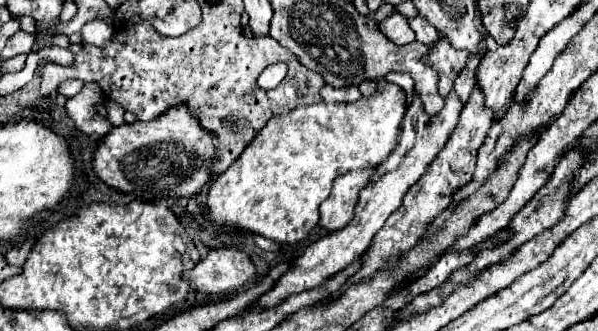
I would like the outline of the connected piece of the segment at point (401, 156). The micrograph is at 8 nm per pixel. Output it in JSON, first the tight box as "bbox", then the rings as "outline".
{"bbox":[249,90,463,308],"outline":[[[451,90],[443,100],[445,100],[445,106],[441,108],[441,112],[427,114],[421,98],[415,94],[415,98],[413,98],[413,102],[407,108],[407,114],[403,118],[401,134],[397,136],[397,146],[375,168],[375,174],[369,178],[367,186],[361,190],[359,202],[355,206],[353,220],[343,230],[331,232],[331,234],[323,236],[321,240],[317,240],[315,244],[311,244],[305,250],[305,254],[295,262],[295,266],[289,268],[277,280],[277,284],[269,292],[265,292],[259,300],[255,300],[249,308],[253,308],[253,306],[261,306],[261,308],[273,306],[273,304],[283,302],[285,296],[291,296],[291,294],[297,294],[297,292],[303,292],[303,290],[309,290],[309,288],[317,288],[329,276],[341,272],[341,268],[351,264],[355,258],[359,258],[369,248],[373,236],[379,232],[379,228],[385,224],[385,220],[401,206],[405,192],[421,178],[421,172],[425,172],[425,168],[431,164],[433,156],[437,156],[437,152],[441,150],[441,144],[445,144],[445,136],[449,136],[449,132],[455,128],[459,114],[463,110],[463,102],[455,94],[455,90]]]}

